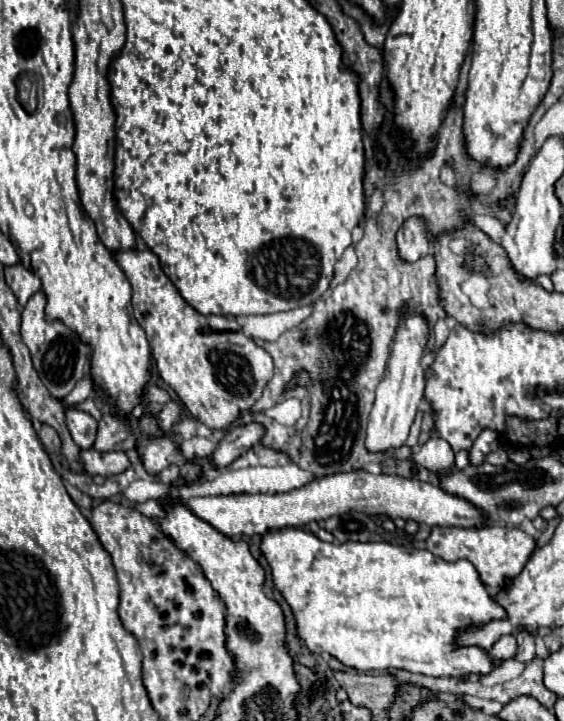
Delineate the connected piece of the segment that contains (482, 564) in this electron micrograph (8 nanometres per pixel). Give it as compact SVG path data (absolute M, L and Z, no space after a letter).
M435 526L431 530L431 536L427 538L427 550L437 554L439 558L447 562L457 562L457 560L469 560L485 586L489 588L499 588L501 584L509 582L515 578L527 564L529 556L535 550L535 538L525 534L517 526L481 526L481 528L441 528Z

